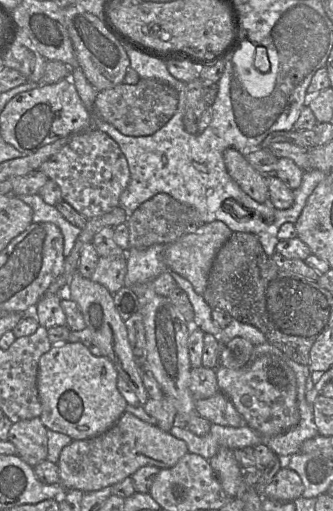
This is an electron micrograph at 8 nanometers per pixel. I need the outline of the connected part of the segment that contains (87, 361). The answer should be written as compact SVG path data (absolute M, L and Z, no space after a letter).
M80 342L56 344L39 360L37 388L42 406L40 419L47 429L60 432L72 440L88 439L108 431L125 412L127 401L117 388L118 372L107 356L95 356Z

